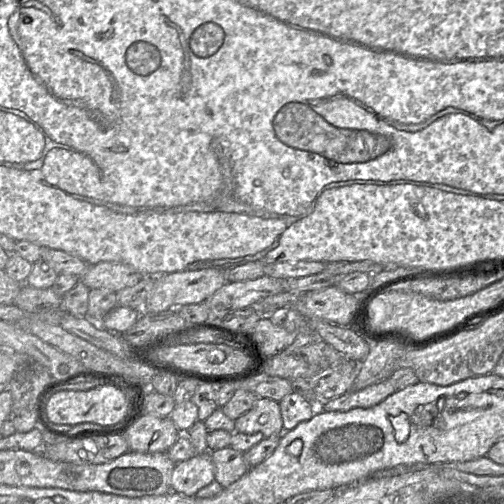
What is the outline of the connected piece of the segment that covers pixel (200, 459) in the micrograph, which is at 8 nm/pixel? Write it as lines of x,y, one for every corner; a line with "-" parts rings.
211,452
198,454
177,463
171,475
171,490
186,496
197,492
215,480
215,466

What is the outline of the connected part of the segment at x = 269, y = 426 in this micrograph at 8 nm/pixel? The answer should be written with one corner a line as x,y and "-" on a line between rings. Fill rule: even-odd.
258,398
253,407
235,420
235,431
244,434
261,432
265,438
284,432
279,402

